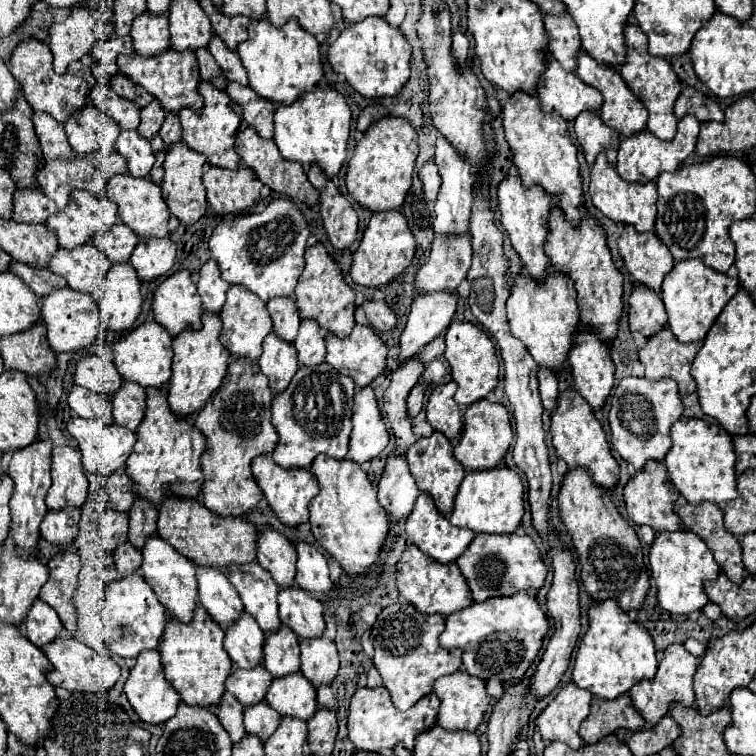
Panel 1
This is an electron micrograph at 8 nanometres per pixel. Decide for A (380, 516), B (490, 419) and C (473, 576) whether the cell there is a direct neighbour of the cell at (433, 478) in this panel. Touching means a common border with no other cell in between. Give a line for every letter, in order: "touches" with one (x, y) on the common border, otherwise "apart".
A: apart
B: touches (457, 459)
C: apart

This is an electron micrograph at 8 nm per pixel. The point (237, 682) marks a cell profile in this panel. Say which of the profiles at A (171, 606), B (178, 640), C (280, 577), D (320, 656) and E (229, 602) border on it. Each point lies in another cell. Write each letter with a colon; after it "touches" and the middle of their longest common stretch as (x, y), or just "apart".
A: apart
B: touches (227, 679)
C: apart
D: apart
E: apart

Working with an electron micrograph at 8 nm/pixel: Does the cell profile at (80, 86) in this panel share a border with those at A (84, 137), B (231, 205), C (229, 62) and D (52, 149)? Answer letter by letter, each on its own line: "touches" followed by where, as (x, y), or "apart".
A: touches (76, 111)
B: apart
C: apart
D: touches (51, 116)

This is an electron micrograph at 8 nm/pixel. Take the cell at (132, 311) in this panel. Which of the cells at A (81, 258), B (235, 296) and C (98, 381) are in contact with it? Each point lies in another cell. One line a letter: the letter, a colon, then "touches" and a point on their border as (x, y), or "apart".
A: touches (103, 278)
B: apart
C: apart

